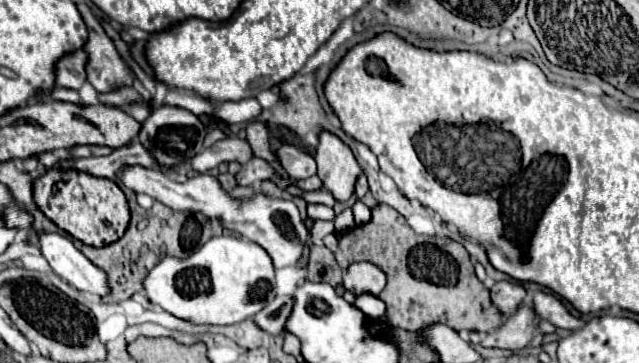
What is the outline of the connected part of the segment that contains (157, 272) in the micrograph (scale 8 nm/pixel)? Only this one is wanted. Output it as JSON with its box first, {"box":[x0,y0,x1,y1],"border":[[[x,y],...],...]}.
{"box":[146,235,274,325],"border":[[[234,235],[214,237],[188,259],[164,257],[146,277],[146,297],[164,311],[192,323],[232,325],[254,317],[274,297],[272,257],[258,245]]]}

